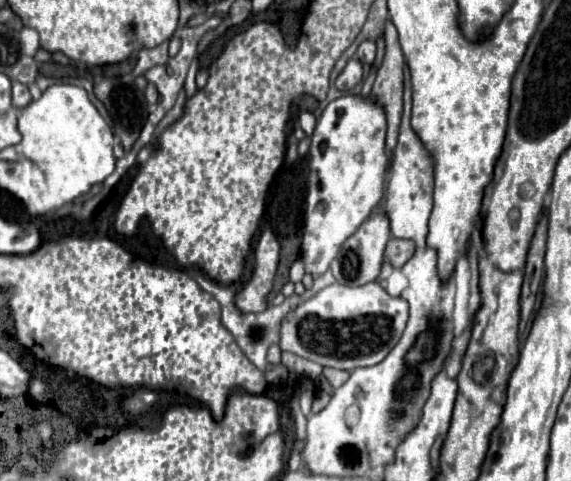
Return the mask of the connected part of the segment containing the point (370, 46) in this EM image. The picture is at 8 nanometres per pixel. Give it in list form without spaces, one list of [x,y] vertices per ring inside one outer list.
[[[364,41],[364,43],[360,43],[356,55],[358,55],[360,63],[372,65],[372,63],[374,63],[374,57],[376,57],[376,43],[374,43],[374,41]]]

